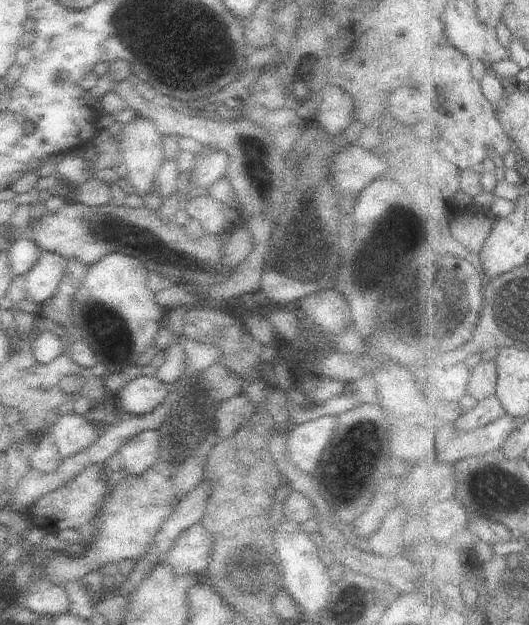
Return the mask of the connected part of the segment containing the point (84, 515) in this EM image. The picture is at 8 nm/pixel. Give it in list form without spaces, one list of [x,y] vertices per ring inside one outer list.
[[[95,463],[85,467],[85,471],[81,471],[75,479],[71,479],[69,483],[51,493],[46,493],[30,506],[29,521],[33,526],[44,529],[47,534],[57,534],[69,527],[94,526],[110,494],[107,485],[109,473],[110,470],[106,469],[105,464]]]

